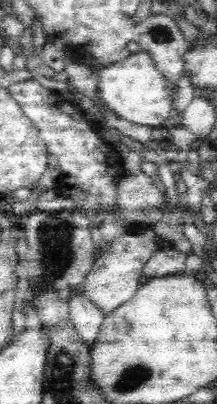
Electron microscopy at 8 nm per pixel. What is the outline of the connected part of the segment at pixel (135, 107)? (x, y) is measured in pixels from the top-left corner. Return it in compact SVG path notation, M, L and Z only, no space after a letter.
M144 50L129 56L101 71L100 97L105 106L116 111L126 121L150 128L160 128L165 120L173 115L172 105L175 96L175 82L164 75L153 62L153 56Z

